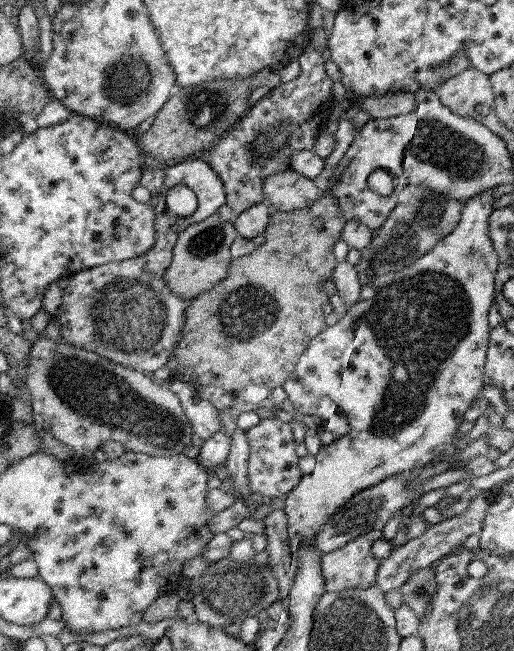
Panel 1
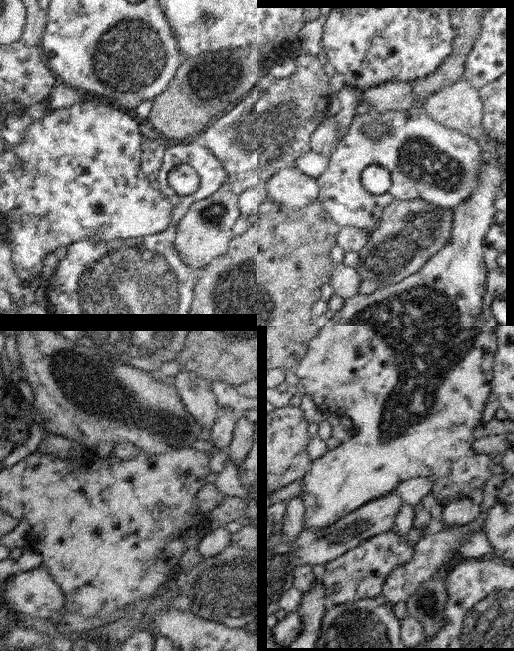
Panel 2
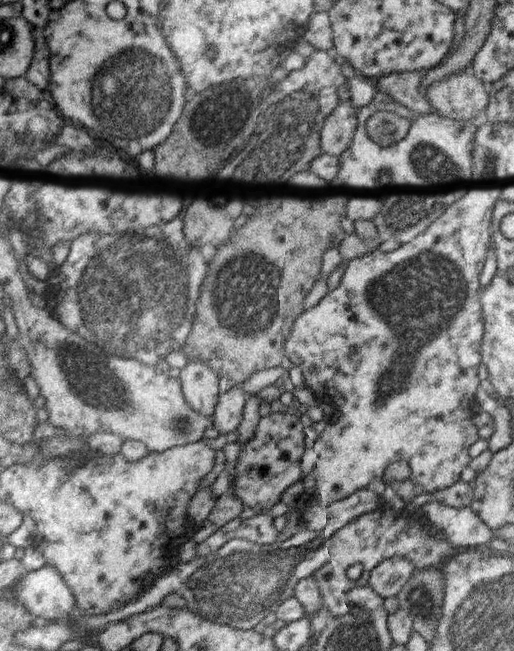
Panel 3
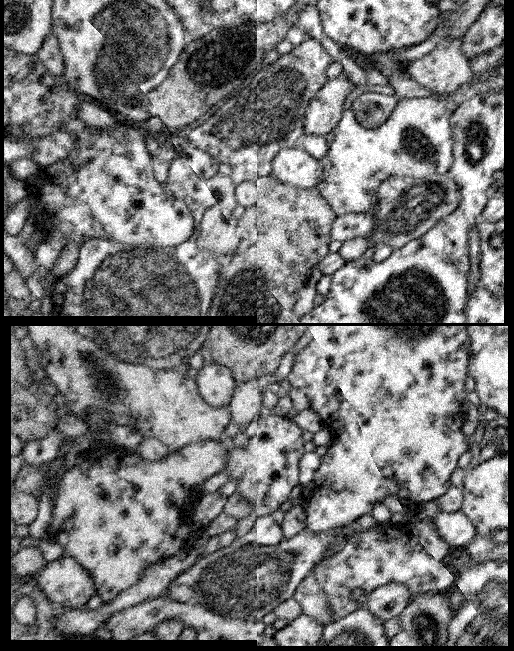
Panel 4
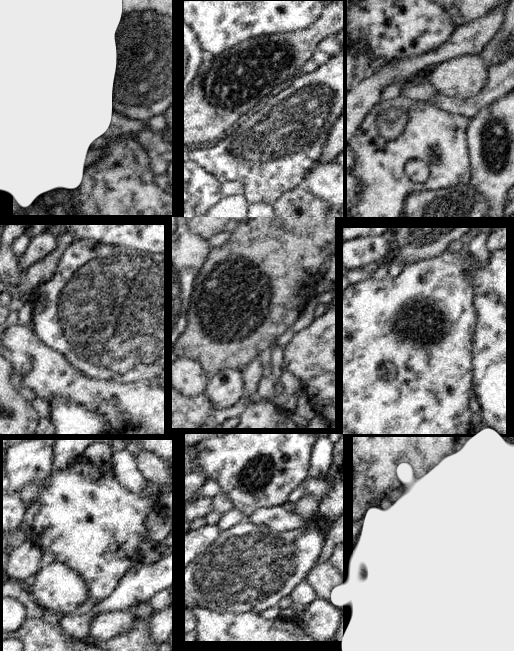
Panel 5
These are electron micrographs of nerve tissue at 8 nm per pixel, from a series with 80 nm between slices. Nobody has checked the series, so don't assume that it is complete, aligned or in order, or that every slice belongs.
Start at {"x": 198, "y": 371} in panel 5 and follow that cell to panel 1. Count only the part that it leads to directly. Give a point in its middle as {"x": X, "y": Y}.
{"x": 204, "y": 418}

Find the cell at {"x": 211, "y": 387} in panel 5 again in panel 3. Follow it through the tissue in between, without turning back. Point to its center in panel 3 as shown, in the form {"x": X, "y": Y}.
{"x": 230, "y": 409}

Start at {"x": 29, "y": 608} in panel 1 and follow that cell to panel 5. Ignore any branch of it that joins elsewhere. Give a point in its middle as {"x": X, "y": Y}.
{"x": 59, "y": 589}

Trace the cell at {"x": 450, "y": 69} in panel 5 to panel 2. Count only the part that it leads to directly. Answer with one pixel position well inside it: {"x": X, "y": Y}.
{"x": 459, "y": 107}

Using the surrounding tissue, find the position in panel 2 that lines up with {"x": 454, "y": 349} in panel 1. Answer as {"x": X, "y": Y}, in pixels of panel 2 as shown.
{"x": 462, "y": 355}

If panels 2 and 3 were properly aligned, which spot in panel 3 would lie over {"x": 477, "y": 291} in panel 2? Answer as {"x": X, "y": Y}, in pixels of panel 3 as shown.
{"x": 483, "y": 256}

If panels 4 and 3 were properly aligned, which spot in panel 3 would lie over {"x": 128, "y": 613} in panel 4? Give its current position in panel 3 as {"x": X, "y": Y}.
{"x": 112, "y": 621}

